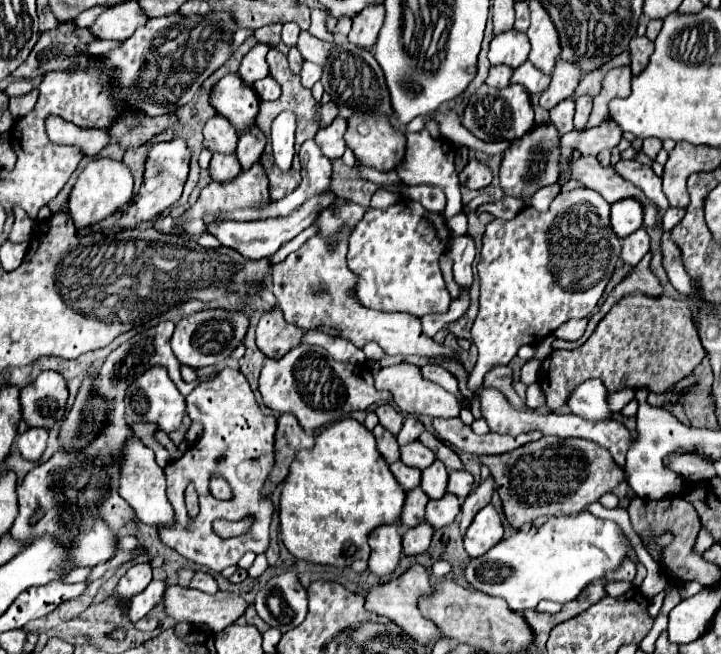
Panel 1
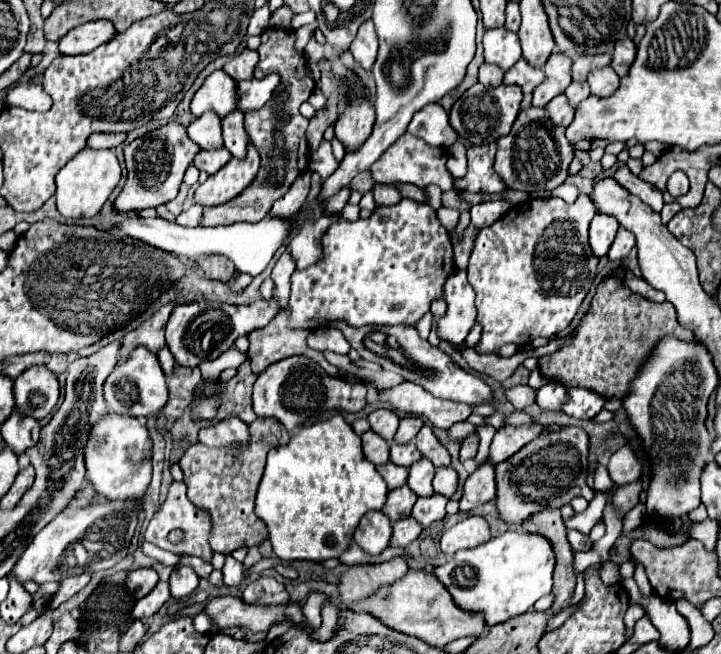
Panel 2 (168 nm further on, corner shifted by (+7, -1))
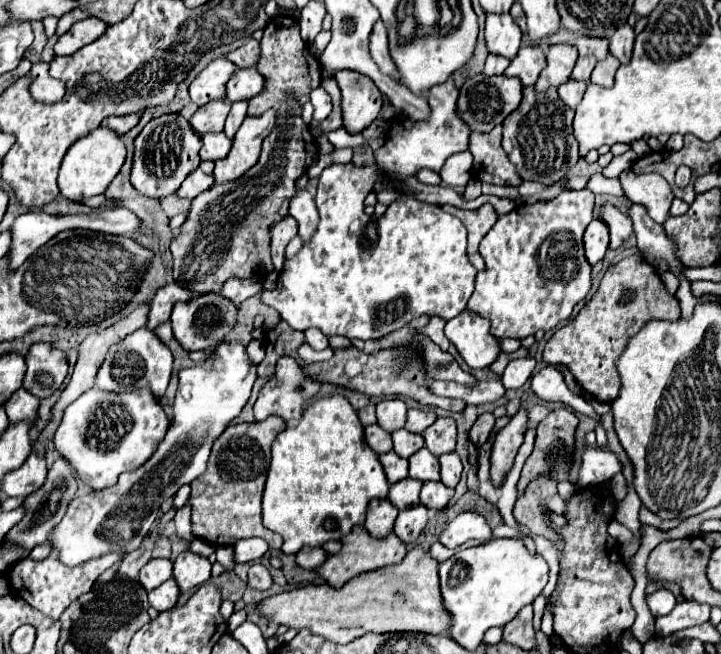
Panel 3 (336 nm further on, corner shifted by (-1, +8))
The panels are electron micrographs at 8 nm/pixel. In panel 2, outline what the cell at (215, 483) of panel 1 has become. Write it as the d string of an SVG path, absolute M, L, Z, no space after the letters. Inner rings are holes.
M257 418L255 422L251 422L251 442L241 452L233 454L231 448L215 450L197 442L179 460L179 466L183 468L185 474L183 480L187 482L189 488L187 490L189 500L213 516L211 548L215 552L231 554L239 546L249 548L265 538L267 526L255 514L255 494L263 476L267 452L271 450L271 446L275 448L287 442L289 432L281 422L277 422L275 418Z

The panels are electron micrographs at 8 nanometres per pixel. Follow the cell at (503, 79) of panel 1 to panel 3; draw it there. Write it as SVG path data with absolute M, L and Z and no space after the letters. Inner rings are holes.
M489 55L487 61L485 61L485 69L483 73L485 75L501 75L509 65L509 59L507 57L501 57L501 55Z

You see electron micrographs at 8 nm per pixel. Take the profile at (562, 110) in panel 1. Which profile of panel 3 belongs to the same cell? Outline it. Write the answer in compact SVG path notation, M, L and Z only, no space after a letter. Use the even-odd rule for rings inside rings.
M569 79L567 83L559 85L559 97L563 99L565 105L569 105L571 109L575 109L575 105L583 99L585 89L587 89L585 81L573 81L573 79Z

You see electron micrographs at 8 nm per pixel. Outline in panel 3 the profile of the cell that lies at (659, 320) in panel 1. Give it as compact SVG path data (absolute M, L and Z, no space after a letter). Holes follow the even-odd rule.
M631 255L607 269L597 293L565 327L557 329L547 341L543 359L547 365L565 365L583 391L601 403L611 403L619 391L615 361L623 345L627 345L641 325L651 319L677 321L679 317L681 311L677 311L677 299L667 293L657 269L641 255Z

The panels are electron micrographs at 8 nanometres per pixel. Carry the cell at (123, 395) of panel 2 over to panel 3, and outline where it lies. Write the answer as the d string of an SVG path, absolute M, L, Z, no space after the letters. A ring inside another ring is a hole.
M147 327L137 329L135 333L127 335L125 339L113 343L105 355L105 359L99 365L97 377L95 377L95 387L103 391L113 391L113 393L123 393L123 391L137 391L143 387L149 387L155 397L163 397L165 389L169 385L171 377L171 365L173 357L171 351L161 339L149 331Z

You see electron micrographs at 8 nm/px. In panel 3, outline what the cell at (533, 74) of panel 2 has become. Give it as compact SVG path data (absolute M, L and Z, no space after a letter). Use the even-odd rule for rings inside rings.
M523 45L517 53L517 57L511 61L511 65L505 69L507 77L519 77L521 83L527 85L535 85L539 73L545 67L545 55L541 47L533 47L533 45Z

